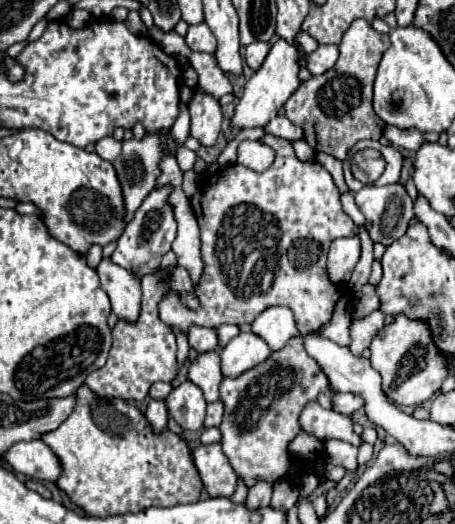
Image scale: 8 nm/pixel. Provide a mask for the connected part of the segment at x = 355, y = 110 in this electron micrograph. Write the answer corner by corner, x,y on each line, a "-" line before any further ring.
355,19
339,43
339,59
331,71
303,81
287,99
285,115
303,127
305,141
315,149
345,159
349,149
361,139
379,139
383,135
383,121
371,107
373,81
383,51
391,45
387,33
377,33
369,21

